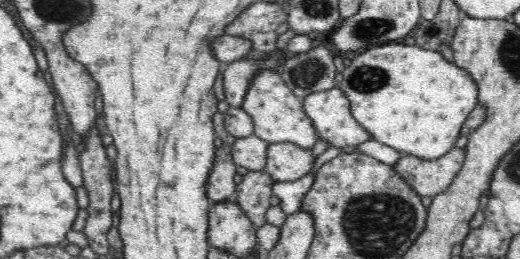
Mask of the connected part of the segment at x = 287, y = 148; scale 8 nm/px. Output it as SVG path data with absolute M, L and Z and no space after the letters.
M287 141L268 143L265 170L273 181L296 181L312 171L315 157L311 151Z

